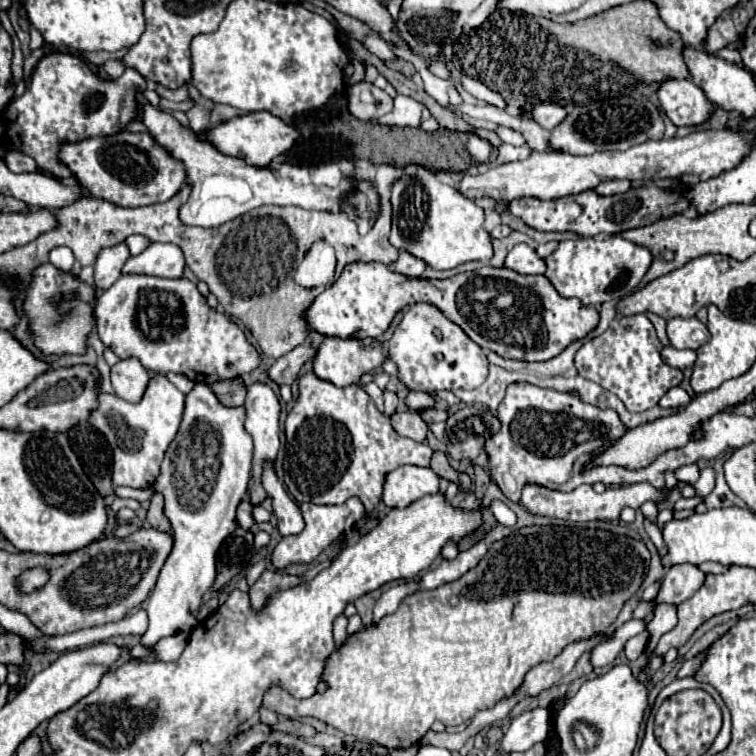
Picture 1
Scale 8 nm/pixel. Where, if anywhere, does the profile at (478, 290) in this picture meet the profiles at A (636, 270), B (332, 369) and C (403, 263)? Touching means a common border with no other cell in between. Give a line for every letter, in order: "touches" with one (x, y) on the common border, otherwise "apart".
A: touches (563, 295)
B: touches (351, 337)
C: touches (403, 274)

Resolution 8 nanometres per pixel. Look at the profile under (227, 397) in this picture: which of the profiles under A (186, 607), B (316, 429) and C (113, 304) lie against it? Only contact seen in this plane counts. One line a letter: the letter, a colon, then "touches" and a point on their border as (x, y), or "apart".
A: touches (221, 400)
B: apart
C: touches (225, 379)

